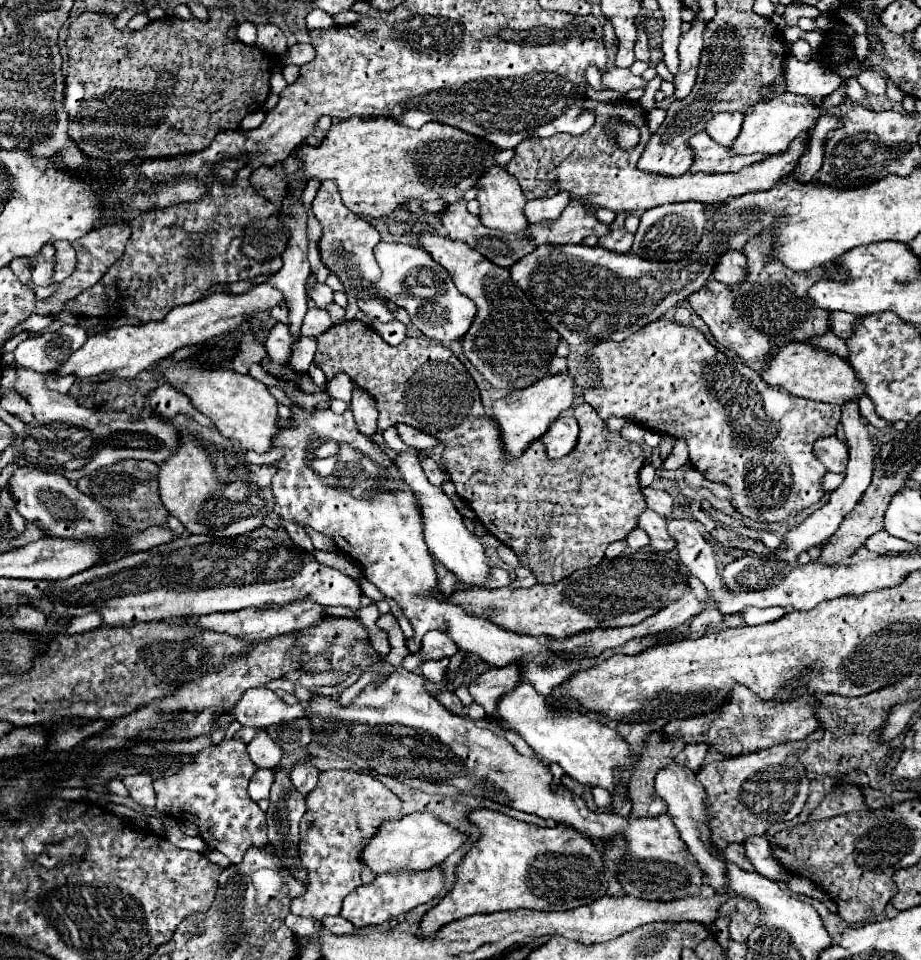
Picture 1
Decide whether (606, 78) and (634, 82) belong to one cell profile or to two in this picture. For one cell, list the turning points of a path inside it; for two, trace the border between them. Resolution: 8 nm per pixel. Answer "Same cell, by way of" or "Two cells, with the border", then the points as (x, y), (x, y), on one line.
Same cell, by way of (620, 81)

